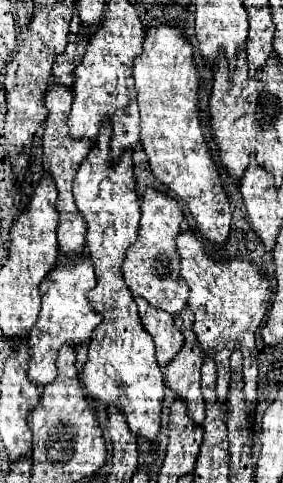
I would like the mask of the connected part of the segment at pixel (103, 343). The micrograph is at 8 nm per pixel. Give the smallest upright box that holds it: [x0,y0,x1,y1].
[73,130,163,440]

